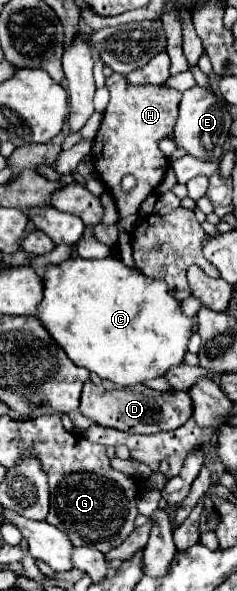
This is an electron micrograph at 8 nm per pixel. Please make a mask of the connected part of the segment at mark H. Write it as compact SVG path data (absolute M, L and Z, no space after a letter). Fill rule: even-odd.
M121 73L107 77L107 89L111 93L111 101L93 143L93 165L97 165L101 181L113 195L119 215L127 217L139 213L139 205L161 185L165 171L169 169L167 157L159 151L157 143L173 133L175 107L181 101L181 93L177 89L163 89L163 85L129 85ZM125 175L133 175L137 179L137 185L131 191L121 189L121 179Z

